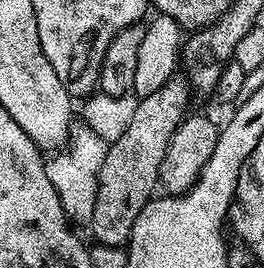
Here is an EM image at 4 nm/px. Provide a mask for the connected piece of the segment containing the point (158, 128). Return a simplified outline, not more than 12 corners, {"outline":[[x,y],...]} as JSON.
{"outline":[[175,75],[140,98],[105,150],[91,228],[128,246],[158,192],[191,86]]}

